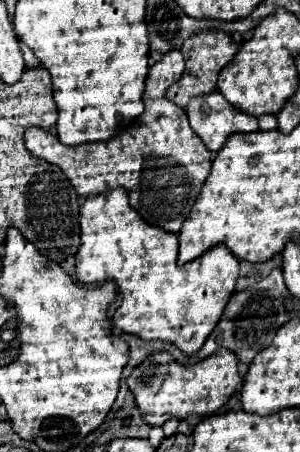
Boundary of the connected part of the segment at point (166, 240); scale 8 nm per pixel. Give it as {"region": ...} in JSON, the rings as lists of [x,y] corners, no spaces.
{"region":[[[123,188],[109,190],[101,196],[89,196],[81,206],[81,248],[75,256],[77,260],[77,280],[81,284],[95,284],[105,280],[115,280],[123,296],[121,306],[113,316],[113,324],[123,334],[133,334],[143,340],[163,340],[175,344],[183,354],[195,354],[213,332],[223,316],[227,300],[235,292],[239,276],[239,260],[221,244],[201,258],[177,266],[177,236],[163,232],[151,224],[145,224],[141,216],[129,206],[127,192]]]}

